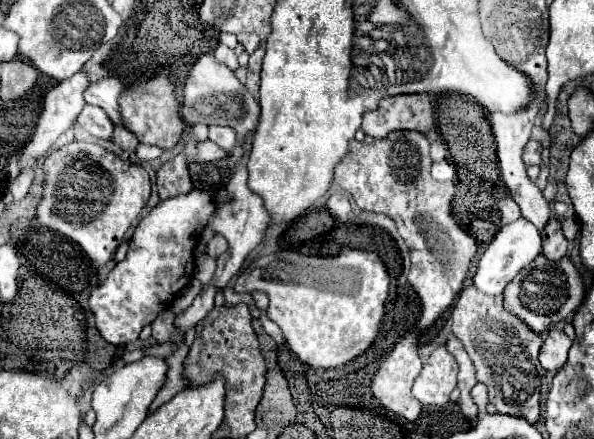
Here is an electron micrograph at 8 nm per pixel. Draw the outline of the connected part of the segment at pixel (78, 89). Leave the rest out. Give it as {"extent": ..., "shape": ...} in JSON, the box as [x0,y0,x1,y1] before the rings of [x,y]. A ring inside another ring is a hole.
{"extent":[18,69,90,171],"shape":[[[80,69],[76,75],[72,75],[70,79],[64,79],[62,83],[58,83],[52,91],[48,91],[46,93],[46,101],[44,101],[44,111],[42,111],[42,115],[40,115],[40,119],[38,119],[38,127],[36,127],[36,133],[34,133],[34,137],[32,137],[32,141],[26,145],[26,149],[24,149],[24,155],[20,157],[20,161],[18,161],[18,165],[20,165],[20,171],[26,171],[26,169],[32,169],[46,153],[50,153],[50,149],[52,149],[52,143],[66,131],[66,129],[70,129],[72,125],[74,125],[74,121],[76,121],[76,115],[82,111],[82,107],[84,107],[84,89],[86,89],[86,85],[90,83],[90,79],[88,79],[88,73],[84,71],[84,69]]]}

